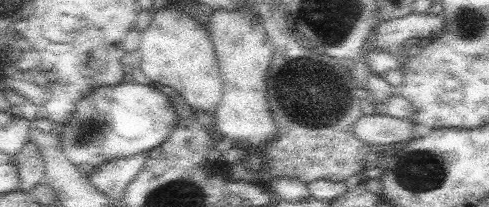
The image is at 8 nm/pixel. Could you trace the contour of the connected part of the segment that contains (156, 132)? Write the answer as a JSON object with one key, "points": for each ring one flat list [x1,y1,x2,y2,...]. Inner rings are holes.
{"points":[[136,81,101,85,77,103,69,121,59,125,60,147,64,157,90,177,102,163,156,149,170,137,177,123,176,108,160,89]]}

